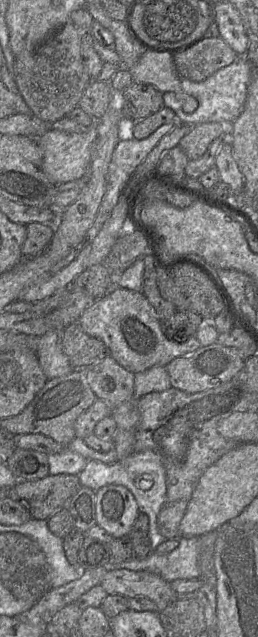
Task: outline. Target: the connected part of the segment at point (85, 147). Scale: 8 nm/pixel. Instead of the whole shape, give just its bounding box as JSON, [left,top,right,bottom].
[38,124,96,186]

